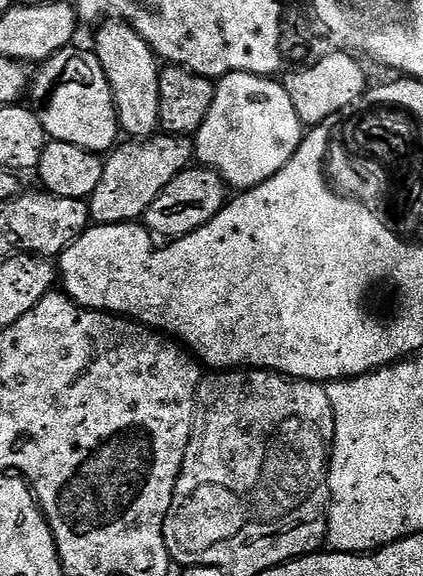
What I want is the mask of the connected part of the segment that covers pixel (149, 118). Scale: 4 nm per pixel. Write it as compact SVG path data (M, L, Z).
M108 19L96 29L95 51L107 74L111 94L117 111L117 122L122 133L129 138L148 138L158 131L161 123L159 114L159 78L161 68L149 43L131 25L124 21Z

